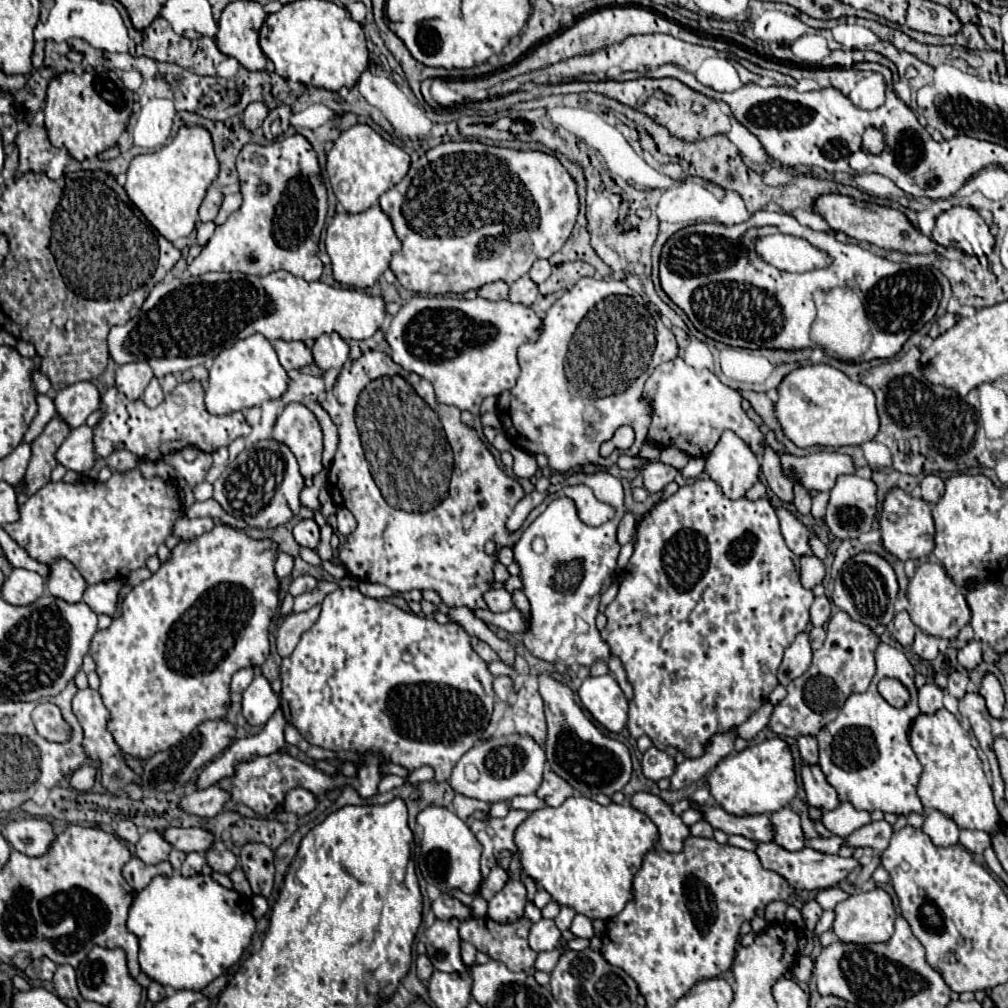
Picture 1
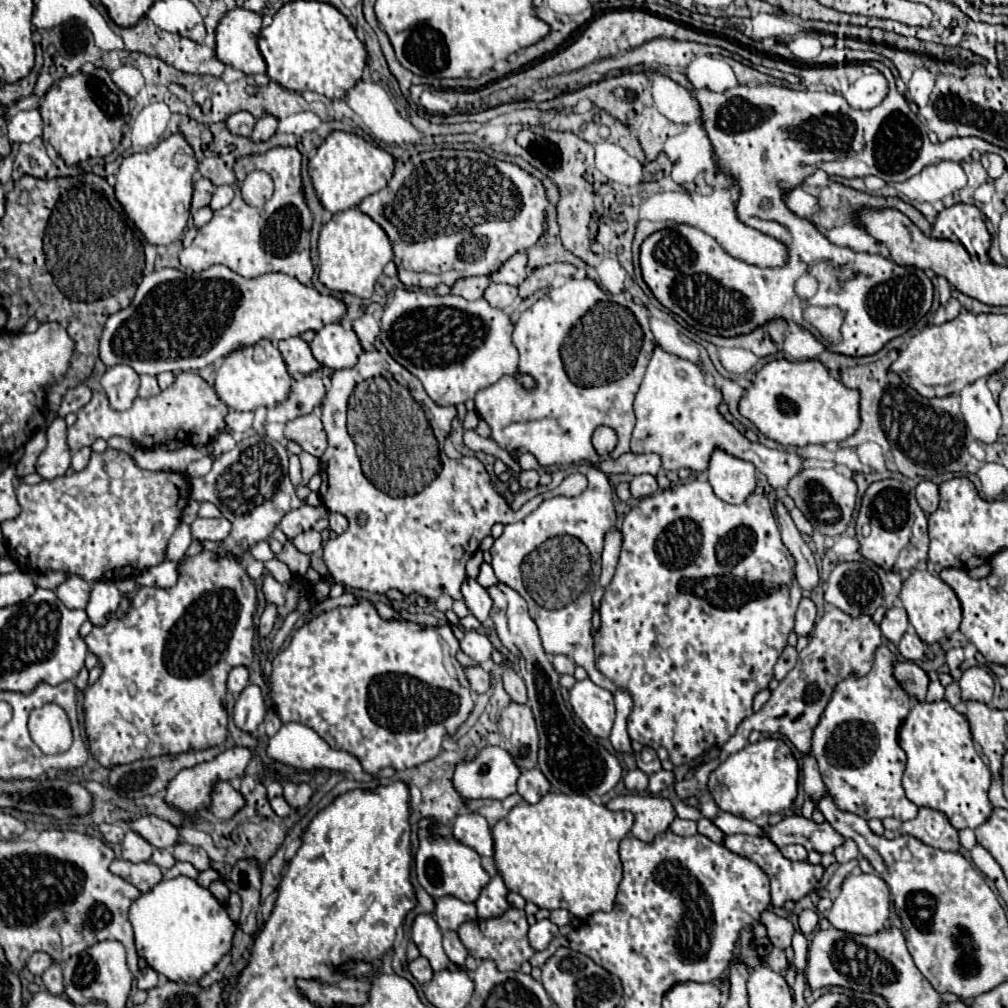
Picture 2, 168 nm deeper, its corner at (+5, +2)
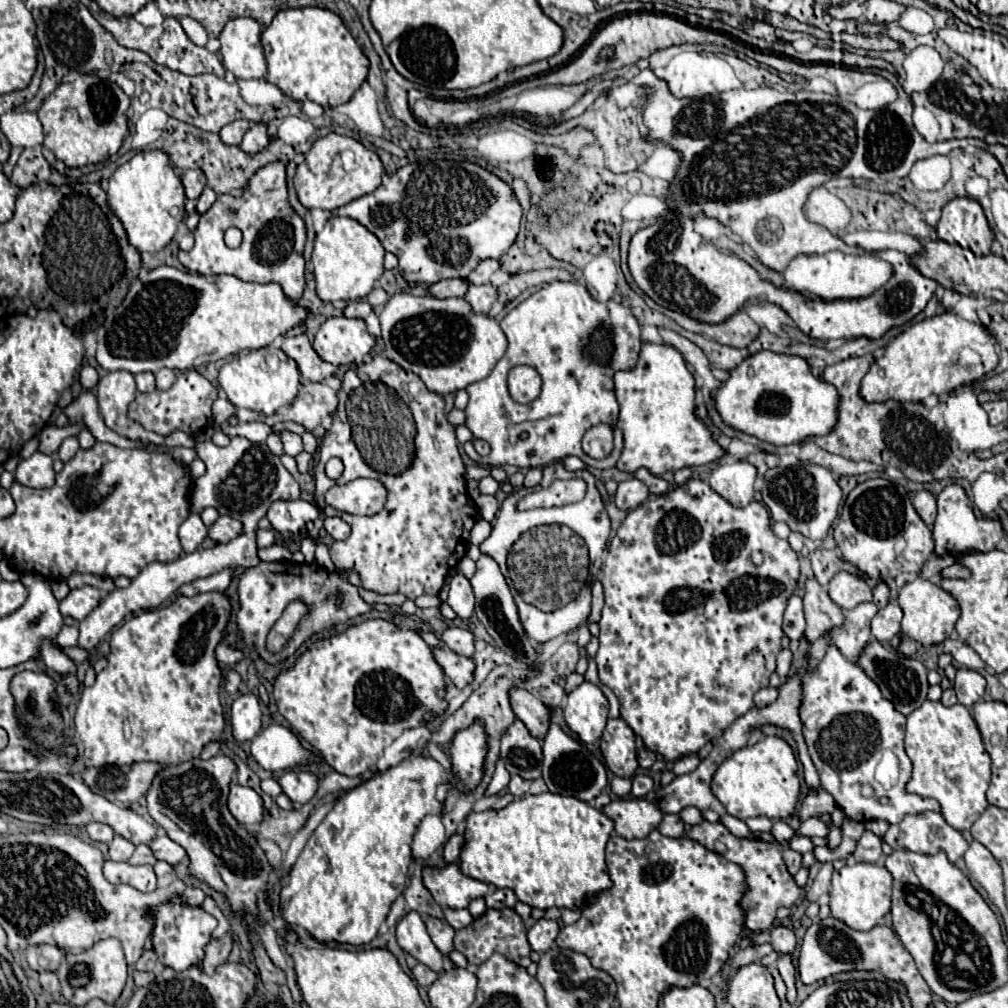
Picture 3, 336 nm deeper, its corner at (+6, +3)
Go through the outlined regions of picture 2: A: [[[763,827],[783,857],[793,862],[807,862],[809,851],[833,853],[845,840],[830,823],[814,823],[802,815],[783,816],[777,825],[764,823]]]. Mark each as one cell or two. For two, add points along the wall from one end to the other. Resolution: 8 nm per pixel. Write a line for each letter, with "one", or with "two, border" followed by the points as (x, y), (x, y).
A: two, border (780, 848), (786, 844), (797, 843), (807, 852)

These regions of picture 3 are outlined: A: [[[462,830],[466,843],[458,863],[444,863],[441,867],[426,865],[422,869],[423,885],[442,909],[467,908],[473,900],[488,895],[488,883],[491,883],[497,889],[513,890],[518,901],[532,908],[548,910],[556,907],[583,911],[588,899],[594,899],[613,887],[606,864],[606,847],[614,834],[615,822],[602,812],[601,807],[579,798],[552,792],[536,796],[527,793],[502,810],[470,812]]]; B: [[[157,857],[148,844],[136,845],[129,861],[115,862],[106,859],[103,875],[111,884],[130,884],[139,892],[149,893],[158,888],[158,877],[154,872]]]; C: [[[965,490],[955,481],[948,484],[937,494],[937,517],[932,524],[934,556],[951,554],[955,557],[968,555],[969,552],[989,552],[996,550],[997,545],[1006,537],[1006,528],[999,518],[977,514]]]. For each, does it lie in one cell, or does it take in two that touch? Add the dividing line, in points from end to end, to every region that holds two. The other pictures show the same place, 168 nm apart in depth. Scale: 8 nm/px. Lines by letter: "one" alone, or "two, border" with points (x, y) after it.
A: two, border (458, 862), (460, 869), (467, 875), (487, 883)
B: two, border (127, 861), (136, 864), (148, 864), (153, 867)
C: one

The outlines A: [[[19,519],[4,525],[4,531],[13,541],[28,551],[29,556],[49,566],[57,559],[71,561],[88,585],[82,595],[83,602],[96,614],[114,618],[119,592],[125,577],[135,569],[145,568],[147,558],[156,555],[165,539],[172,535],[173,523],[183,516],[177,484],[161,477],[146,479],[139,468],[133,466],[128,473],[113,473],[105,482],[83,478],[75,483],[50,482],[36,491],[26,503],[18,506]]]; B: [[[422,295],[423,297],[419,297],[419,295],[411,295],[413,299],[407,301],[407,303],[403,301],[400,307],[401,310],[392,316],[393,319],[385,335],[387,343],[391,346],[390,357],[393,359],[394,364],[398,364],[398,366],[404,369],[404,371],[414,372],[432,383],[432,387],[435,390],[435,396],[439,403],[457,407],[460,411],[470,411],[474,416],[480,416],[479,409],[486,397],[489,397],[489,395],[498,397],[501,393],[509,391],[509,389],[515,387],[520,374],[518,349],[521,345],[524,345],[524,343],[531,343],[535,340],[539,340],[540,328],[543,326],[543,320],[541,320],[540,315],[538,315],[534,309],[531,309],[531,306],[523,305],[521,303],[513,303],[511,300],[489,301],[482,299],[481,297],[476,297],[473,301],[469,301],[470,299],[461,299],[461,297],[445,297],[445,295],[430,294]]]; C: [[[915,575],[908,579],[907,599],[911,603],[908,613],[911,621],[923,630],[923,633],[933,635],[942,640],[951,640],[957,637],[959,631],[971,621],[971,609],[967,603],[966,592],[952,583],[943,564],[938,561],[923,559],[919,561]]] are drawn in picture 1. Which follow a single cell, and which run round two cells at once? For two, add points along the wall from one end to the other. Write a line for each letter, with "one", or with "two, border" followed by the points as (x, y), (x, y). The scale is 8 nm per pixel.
A: two, border (123, 583), (112, 579), (88, 584)
B: one
C: one

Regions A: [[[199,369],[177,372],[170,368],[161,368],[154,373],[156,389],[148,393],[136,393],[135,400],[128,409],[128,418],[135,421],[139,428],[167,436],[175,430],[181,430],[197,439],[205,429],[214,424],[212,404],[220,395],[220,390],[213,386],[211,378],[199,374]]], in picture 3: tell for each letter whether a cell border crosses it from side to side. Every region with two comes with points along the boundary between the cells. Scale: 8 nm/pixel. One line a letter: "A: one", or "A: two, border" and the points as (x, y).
A: two, border (177, 372), (168, 387), (156, 389)

